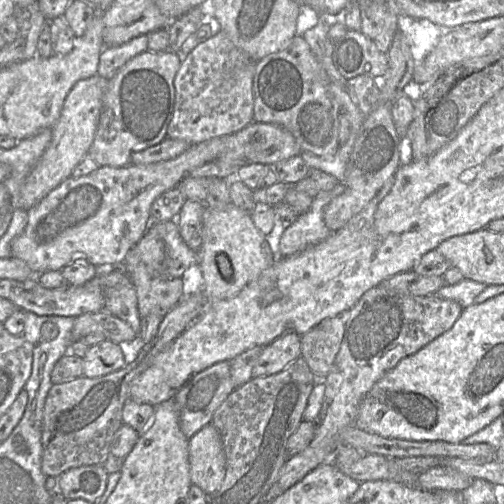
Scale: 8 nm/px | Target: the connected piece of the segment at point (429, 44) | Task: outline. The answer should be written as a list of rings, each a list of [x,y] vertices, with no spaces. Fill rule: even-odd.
[[[398,14],[398,32],[401,33],[411,48],[415,66],[421,64],[426,56],[437,46],[447,30],[428,19],[418,19],[407,15]]]

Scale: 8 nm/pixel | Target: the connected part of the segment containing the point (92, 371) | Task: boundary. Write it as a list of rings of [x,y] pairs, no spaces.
[[[106,339],[89,346],[81,359],[83,361],[82,375],[88,378],[105,376],[126,364],[119,345]]]

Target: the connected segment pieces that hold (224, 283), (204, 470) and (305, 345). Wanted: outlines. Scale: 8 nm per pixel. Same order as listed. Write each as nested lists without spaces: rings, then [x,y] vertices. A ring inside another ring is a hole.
[[[232,202],[223,208],[205,209],[199,265],[203,276],[203,294],[209,303],[237,295],[273,264],[273,254],[267,237],[252,221],[251,213]]]
[[[211,423],[189,439],[188,461],[191,483],[212,496],[224,480],[226,458],[221,435]]]
[[[345,316],[324,319],[301,336],[301,357],[316,379],[328,375],[345,334]]]

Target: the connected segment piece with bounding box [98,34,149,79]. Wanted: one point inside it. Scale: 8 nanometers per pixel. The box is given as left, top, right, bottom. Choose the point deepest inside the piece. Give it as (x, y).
(112, 58)

